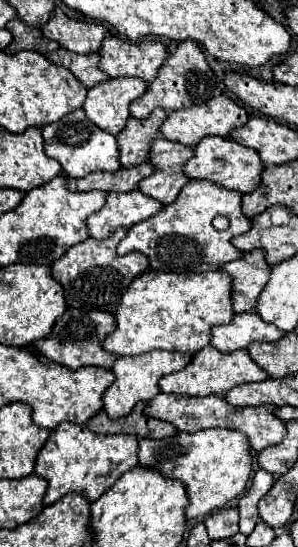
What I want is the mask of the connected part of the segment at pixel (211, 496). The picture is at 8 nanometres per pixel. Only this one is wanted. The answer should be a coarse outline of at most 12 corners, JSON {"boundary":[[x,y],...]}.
{"boundary":[[231,429],[141,439],[139,465],[183,481],[187,519],[247,491],[249,439]]}

